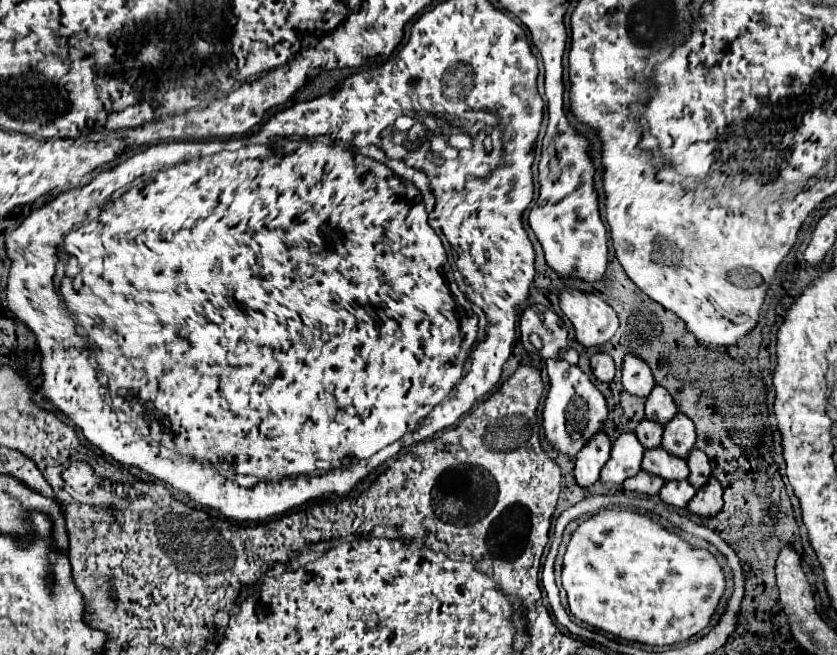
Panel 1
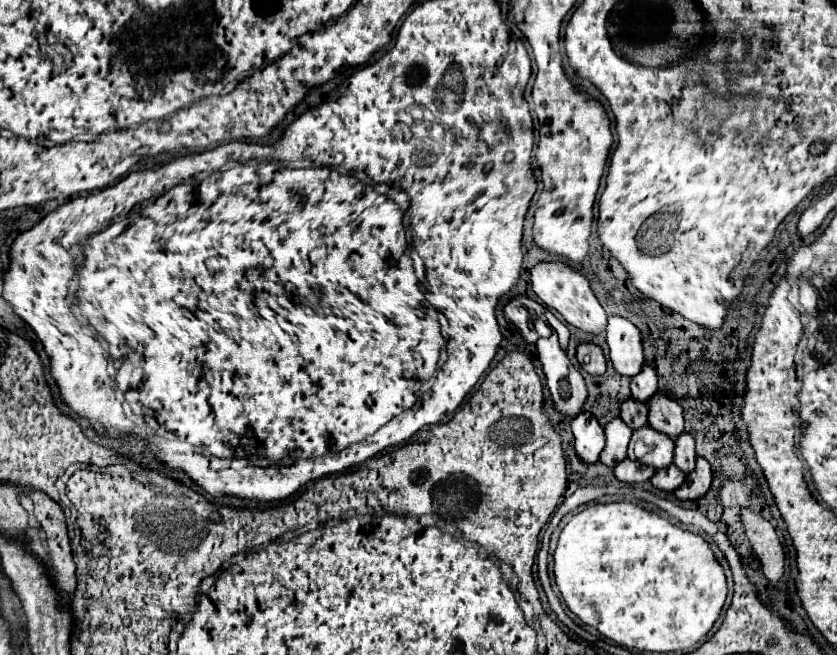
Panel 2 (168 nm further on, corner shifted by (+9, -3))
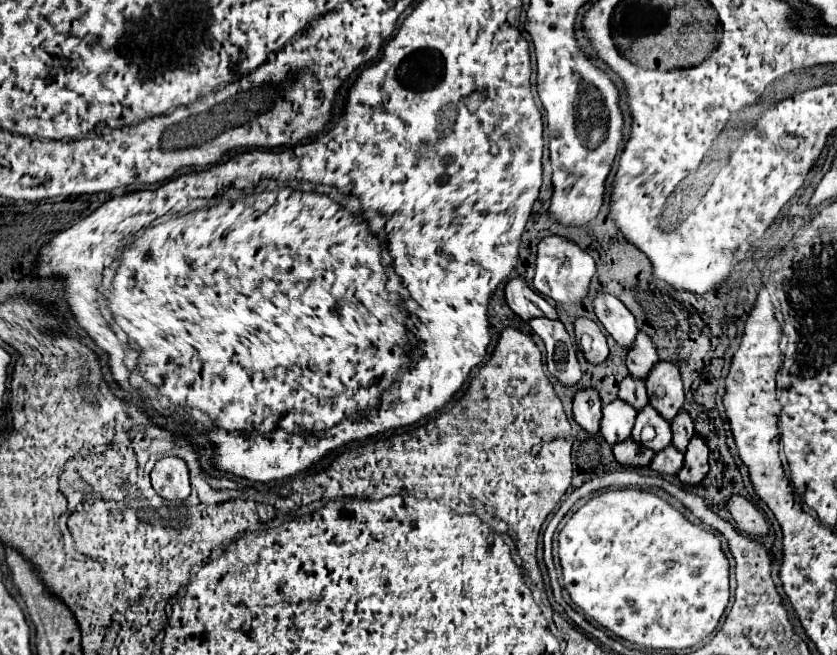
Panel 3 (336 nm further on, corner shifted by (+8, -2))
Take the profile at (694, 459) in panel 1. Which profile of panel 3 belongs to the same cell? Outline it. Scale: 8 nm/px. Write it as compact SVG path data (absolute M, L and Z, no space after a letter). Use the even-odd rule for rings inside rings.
M682 409L682 413L678 413L678 417L674 417L674 421L670 423L672 425L672 445L678 449L678 451L686 451L690 439L694 437L694 425L692 425L692 419L690 415Z

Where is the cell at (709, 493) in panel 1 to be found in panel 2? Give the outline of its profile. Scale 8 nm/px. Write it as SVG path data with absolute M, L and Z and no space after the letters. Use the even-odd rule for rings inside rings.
M697 456L695 470L685 476L685 482L675 490L675 496L679 500L699 500L701 496L707 494L711 486L711 466L705 458Z

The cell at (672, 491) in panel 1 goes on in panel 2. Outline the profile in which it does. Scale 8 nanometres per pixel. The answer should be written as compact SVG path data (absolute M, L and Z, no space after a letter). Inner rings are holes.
M673 464L667 466L665 470L657 470L651 478L651 484L659 490L665 490L665 492L675 492L681 484L683 484L683 478L685 474L681 470L677 470Z

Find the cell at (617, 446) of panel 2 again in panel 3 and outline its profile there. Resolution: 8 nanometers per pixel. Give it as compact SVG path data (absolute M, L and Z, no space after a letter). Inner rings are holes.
M620 399L602 407L600 433L610 447L630 439L630 433L634 427L634 417L636 417L636 409L630 409L630 405L626 405Z

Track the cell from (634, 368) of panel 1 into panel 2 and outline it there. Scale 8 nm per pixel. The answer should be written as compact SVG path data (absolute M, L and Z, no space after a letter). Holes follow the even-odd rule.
M609 314L607 316L607 344L611 350L611 362L623 376L635 376L643 368L643 344L641 332L633 322Z

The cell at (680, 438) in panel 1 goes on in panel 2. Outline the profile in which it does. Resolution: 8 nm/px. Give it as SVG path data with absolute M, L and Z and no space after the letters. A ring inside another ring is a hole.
M657 390L657 394L649 398L647 408L649 408L649 424L655 430L667 434L673 440L683 432L683 408L665 392Z

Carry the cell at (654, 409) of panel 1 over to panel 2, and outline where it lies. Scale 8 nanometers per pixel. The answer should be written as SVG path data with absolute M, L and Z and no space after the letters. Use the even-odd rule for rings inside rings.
M643 366L641 374L631 378L631 396L637 402L647 402L657 392L657 372L651 366Z

